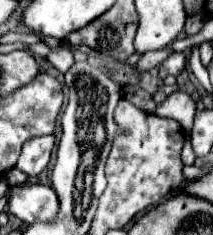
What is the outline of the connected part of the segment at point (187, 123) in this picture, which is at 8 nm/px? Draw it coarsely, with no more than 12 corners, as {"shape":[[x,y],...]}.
{"shape":[[177,90],[155,114],[177,120],[185,132],[193,126],[195,100]]}

